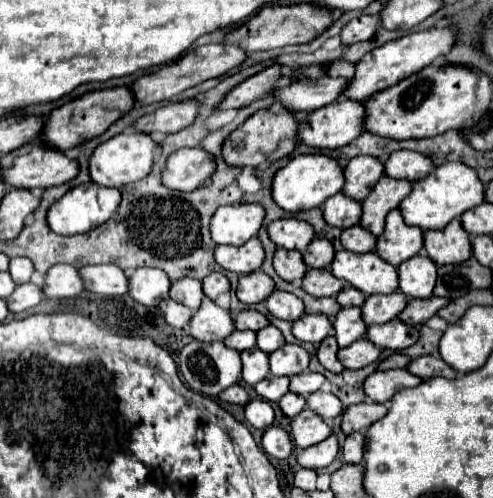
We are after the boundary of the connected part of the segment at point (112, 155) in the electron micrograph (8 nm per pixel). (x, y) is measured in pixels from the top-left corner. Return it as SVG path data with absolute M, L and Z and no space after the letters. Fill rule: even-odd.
M132 130L116 134L114 138L96 146L96 150L92 152L92 156L88 160L90 180L100 186L108 186L108 188L122 188L126 184L138 182L140 178L148 176L148 172L152 168L152 158L154 158L156 146L158 144L152 142L148 134L140 134L140 132L132 132Z

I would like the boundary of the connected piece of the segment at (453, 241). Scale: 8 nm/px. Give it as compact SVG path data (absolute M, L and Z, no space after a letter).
M454 220L446 230L432 230L424 234L424 250L436 266L444 264L462 264L470 258L472 246L470 236L462 230L460 220Z

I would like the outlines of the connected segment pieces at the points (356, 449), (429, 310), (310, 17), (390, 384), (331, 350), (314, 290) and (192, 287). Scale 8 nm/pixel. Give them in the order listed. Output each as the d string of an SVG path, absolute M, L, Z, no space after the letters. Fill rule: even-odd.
M354 432L346 438L344 446L342 446L342 454L344 454L344 460L348 464L358 464L362 462L364 458L364 436L360 432Z
M426 298L426 300L408 300L406 308L398 314L398 318L410 326L424 324L428 318L432 318L440 308L444 308L450 300L448 298Z
M294 4L294 6L266 6L254 18L244 22L242 26L234 28L226 34L226 44L234 44L242 48L246 54L258 50L272 50L282 48L288 44L308 44L316 36L320 36L332 24L330 10L318 8L314 4Z
M386 370L386 372L374 372L364 380L364 394L374 402L388 402L398 390L402 388L414 388L422 380L414 378L408 370Z
M328 336L326 340L322 340L322 344L318 348L318 362L326 370L330 370L334 374L338 374L338 372L344 370L342 364L338 362L338 358L336 358L336 352L338 352L338 344L336 344L336 338L334 336Z
M328 268L322 270L308 270L302 280L302 290L312 296L336 296L342 290L344 282L334 278Z
M180 278L178 282L172 282L170 286L170 298L188 306L190 310L198 310L204 292L202 292L202 282L194 278Z

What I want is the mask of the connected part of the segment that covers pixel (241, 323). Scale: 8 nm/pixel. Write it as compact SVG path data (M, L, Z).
M242 310L236 318L234 318L234 328L236 330L254 330L258 332L260 328L268 326L270 322L266 320L266 316L262 316L256 310Z

